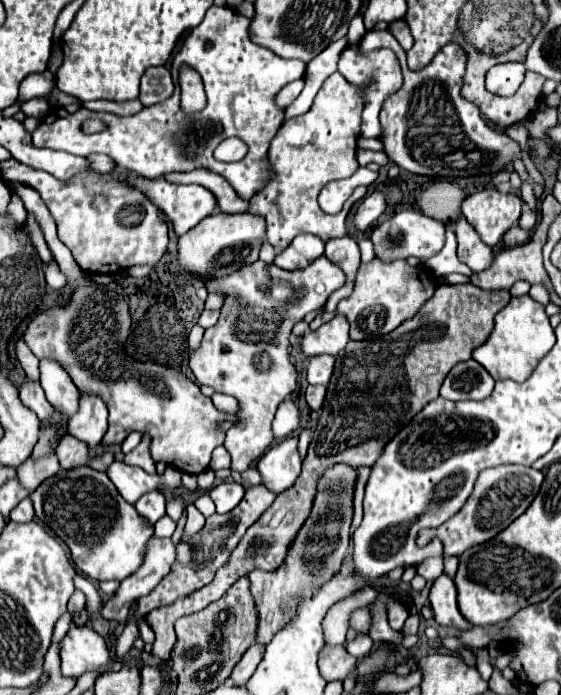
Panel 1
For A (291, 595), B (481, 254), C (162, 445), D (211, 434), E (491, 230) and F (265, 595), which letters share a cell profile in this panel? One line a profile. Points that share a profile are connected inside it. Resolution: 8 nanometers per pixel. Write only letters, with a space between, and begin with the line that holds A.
A F
B
C D
E

